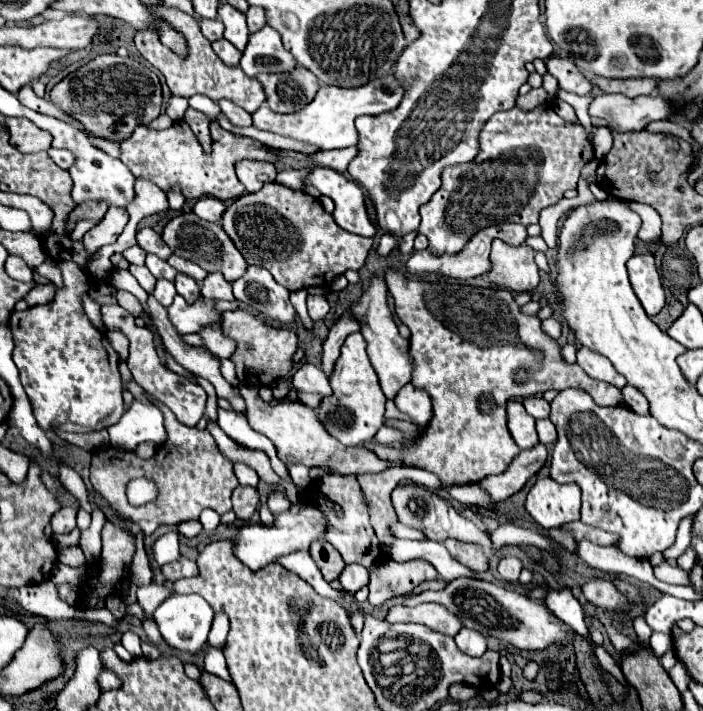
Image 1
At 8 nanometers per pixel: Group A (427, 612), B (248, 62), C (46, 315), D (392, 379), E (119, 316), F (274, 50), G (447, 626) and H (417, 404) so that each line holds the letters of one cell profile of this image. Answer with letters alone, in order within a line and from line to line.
A G
B F
C
D
E
H

